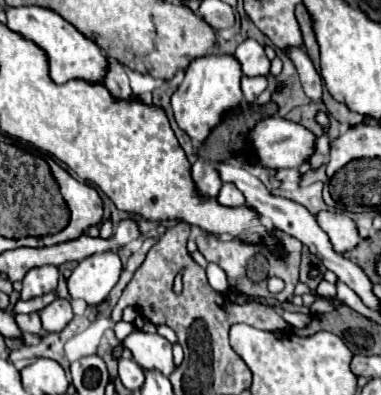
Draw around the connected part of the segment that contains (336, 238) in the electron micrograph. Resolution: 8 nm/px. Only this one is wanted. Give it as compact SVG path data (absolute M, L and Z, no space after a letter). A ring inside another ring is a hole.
M318 212L316 214L316 222L318 226L328 234L330 244L334 246L336 252L346 252L352 250L358 242L358 230L356 230L356 222L340 212Z

